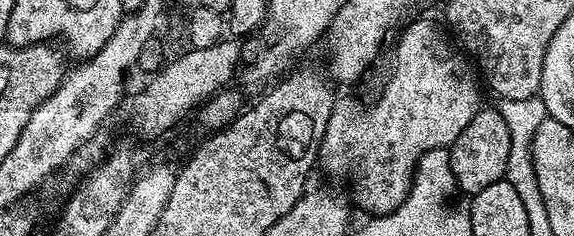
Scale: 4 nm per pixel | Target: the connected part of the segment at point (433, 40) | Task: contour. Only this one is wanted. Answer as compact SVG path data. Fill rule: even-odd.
M429 17L411 21L400 30L401 39L393 57L393 70L381 89L381 97L375 98L369 106L353 97L334 100L321 144L320 168L325 168L333 177L346 177L353 188L352 204L356 208L358 205L368 215L390 213L399 208L411 191L420 157L425 152L452 145L459 135L463 135L463 127L467 127L483 107L478 74L471 68L466 54L451 40L450 34L444 28L441 30Z

